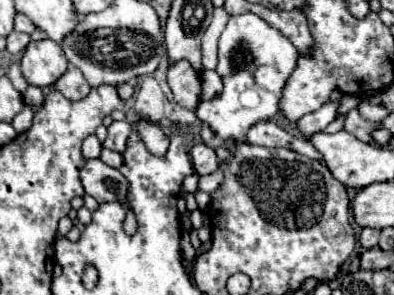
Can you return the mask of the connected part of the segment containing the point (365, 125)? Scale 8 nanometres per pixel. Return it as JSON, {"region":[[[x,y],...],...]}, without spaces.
{"region":[[[351,109],[347,113],[347,117],[345,117],[345,127],[343,129],[347,133],[351,133],[353,137],[357,137],[361,143],[371,143],[371,131],[373,131],[373,127],[375,127],[375,123],[359,117],[357,109]]]}

